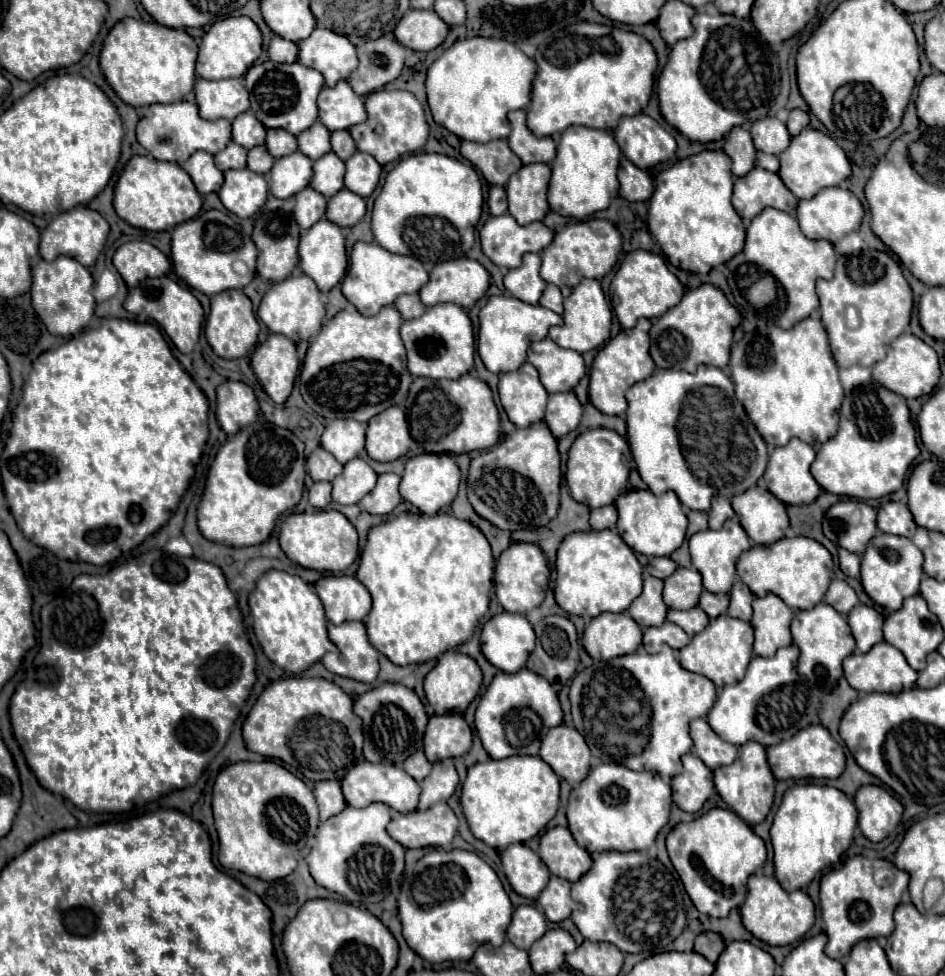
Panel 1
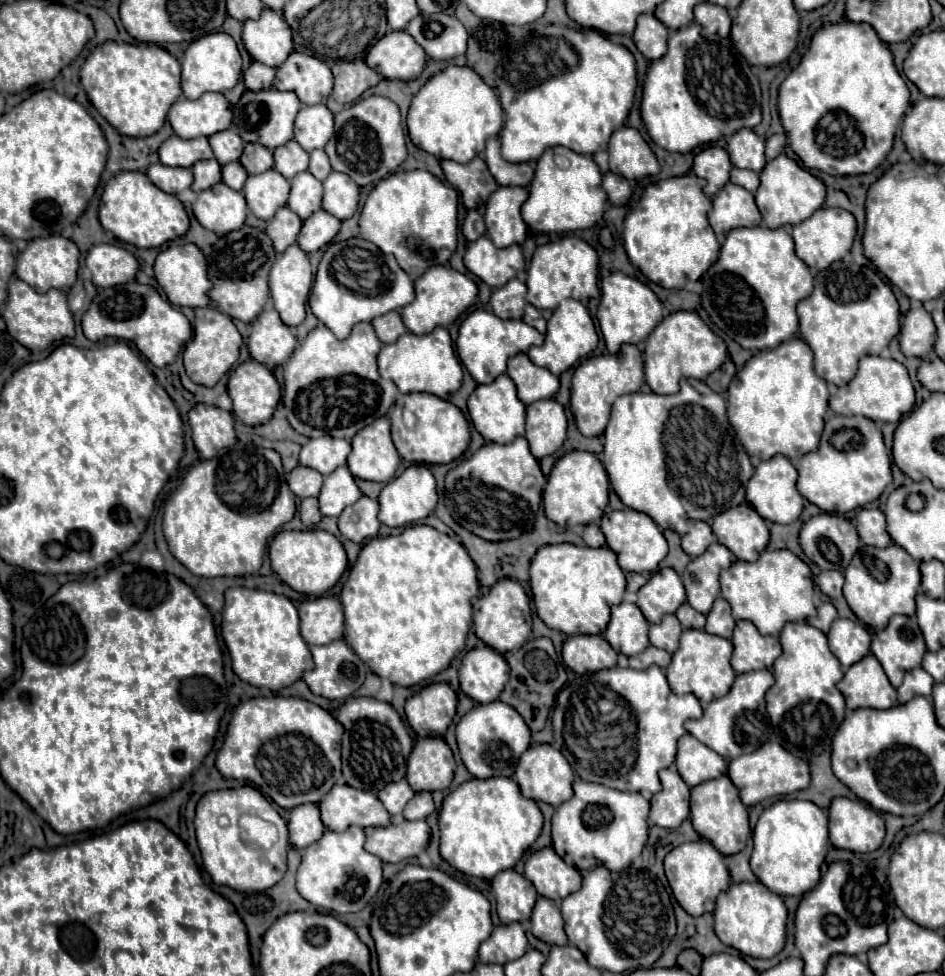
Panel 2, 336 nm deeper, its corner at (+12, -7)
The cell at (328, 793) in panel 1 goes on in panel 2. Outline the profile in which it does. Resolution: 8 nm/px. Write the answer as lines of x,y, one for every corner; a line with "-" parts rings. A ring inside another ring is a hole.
301,804
289,814
289,838
295,848
305,848
325,832
317,804

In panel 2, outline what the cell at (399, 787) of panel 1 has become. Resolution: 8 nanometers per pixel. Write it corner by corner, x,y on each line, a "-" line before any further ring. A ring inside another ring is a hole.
335,784
335,788
331,788
331,792
327,792
327,796
319,802
319,810
321,810
323,824
335,832
343,832
343,828
351,824
361,826
361,828
391,826
391,814
383,808
381,800
373,792
357,790
357,788
351,788
349,784

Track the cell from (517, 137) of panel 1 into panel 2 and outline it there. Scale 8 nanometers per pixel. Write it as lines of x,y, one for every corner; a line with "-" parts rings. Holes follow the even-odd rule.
489,138
487,140
485,160
487,160
487,166
491,168
491,174
495,176
497,184
501,184
501,186
507,186
507,184
529,186
531,176
535,174
533,168
531,168
531,164
527,164
527,162
515,164
515,162
503,160
499,138

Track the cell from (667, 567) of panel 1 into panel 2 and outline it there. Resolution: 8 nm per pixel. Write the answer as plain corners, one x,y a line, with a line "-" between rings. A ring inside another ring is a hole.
627,572
625,576
627,576
627,592
631,592
631,594
635,594
647,582
647,576
637,574
637,572

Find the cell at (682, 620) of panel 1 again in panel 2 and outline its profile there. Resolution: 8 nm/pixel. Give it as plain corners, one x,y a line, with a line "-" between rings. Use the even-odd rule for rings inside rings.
667,614
663,618
663,622
659,624
651,624
649,628
649,640
653,646
663,648
667,652
675,652
679,648
679,636
683,632
683,626
679,624
675,614

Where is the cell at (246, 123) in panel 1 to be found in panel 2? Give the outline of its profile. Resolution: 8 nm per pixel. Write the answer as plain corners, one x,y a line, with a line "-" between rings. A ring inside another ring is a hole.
221,130
221,132
213,134
209,138
209,144
211,144
213,154
219,160
219,164
229,164
229,162
239,160
239,156
243,154
243,146
245,146
241,136
233,130

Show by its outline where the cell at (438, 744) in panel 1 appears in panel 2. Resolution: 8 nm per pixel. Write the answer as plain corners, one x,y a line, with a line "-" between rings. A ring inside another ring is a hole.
423,738
415,744
409,764
407,782
413,790
445,790
453,780
453,752
443,738

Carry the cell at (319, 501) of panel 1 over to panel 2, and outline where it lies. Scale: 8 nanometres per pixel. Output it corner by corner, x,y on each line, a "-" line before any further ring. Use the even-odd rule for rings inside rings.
305,498
301,502
301,520
305,526
313,526
321,520
321,512
319,512
319,506
317,506
317,498

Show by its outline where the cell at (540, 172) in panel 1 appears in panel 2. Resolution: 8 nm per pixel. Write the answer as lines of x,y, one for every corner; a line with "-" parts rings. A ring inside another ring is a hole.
499,186
491,194
491,200
487,200
487,234
497,248
525,242
527,224
521,218
521,206
525,200
527,188
523,186

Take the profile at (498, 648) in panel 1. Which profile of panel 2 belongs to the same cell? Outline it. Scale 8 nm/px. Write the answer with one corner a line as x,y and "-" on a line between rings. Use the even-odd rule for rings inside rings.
479,646
465,654
459,668
461,690
479,704
497,700
509,680
509,664
491,646

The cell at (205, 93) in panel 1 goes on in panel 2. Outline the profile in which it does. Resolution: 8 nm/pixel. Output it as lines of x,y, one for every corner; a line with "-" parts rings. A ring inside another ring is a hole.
205,92
197,100
179,98
169,110
173,132
185,140
197,136
211,136
231,126
231,104
219,92

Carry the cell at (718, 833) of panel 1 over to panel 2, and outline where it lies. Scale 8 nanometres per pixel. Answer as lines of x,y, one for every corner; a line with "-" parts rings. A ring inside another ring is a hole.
709,840
685,842
677,848
673,848
665,856
665,876
669,880
675,900
691,916
701,916
705,912
713,912
715,898
721,892
727,892
729,884
731,884
731,874
725,864
725,856

